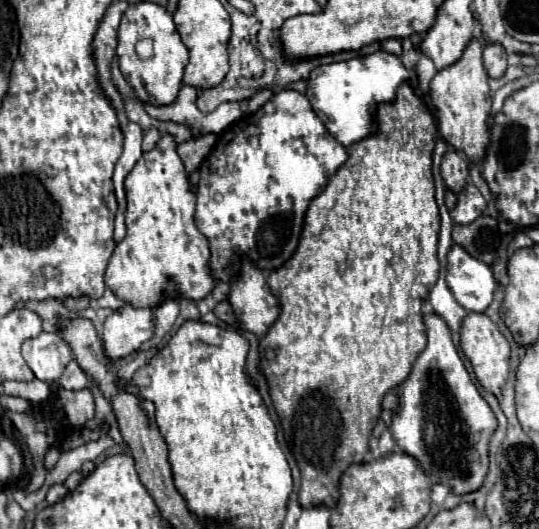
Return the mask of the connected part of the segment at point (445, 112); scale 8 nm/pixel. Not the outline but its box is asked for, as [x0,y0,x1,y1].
[430,38,490,164]

